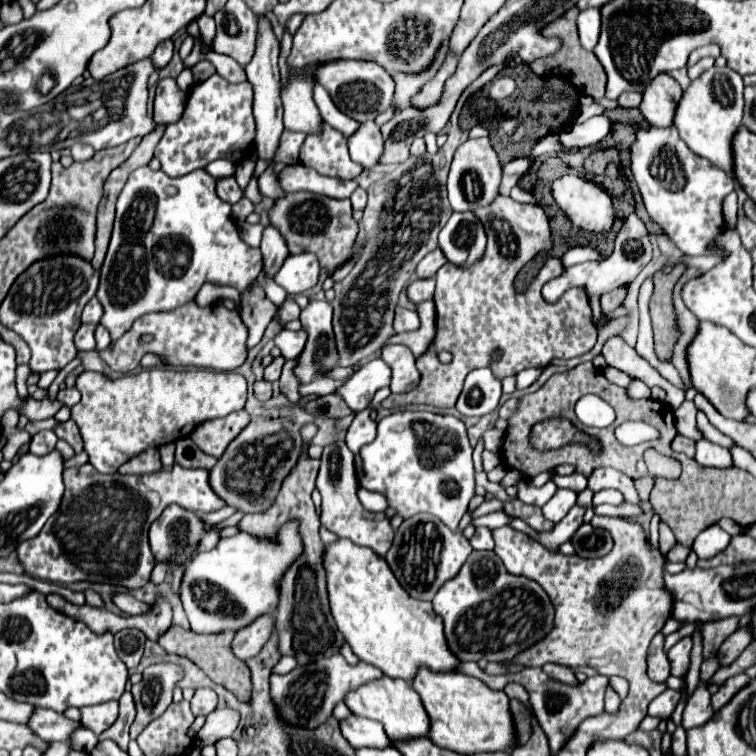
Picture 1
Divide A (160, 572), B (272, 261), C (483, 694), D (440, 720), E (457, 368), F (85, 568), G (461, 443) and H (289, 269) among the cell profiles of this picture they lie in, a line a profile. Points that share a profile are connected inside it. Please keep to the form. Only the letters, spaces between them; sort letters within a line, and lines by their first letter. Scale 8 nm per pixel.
A
B
C D
E
F
G
H

